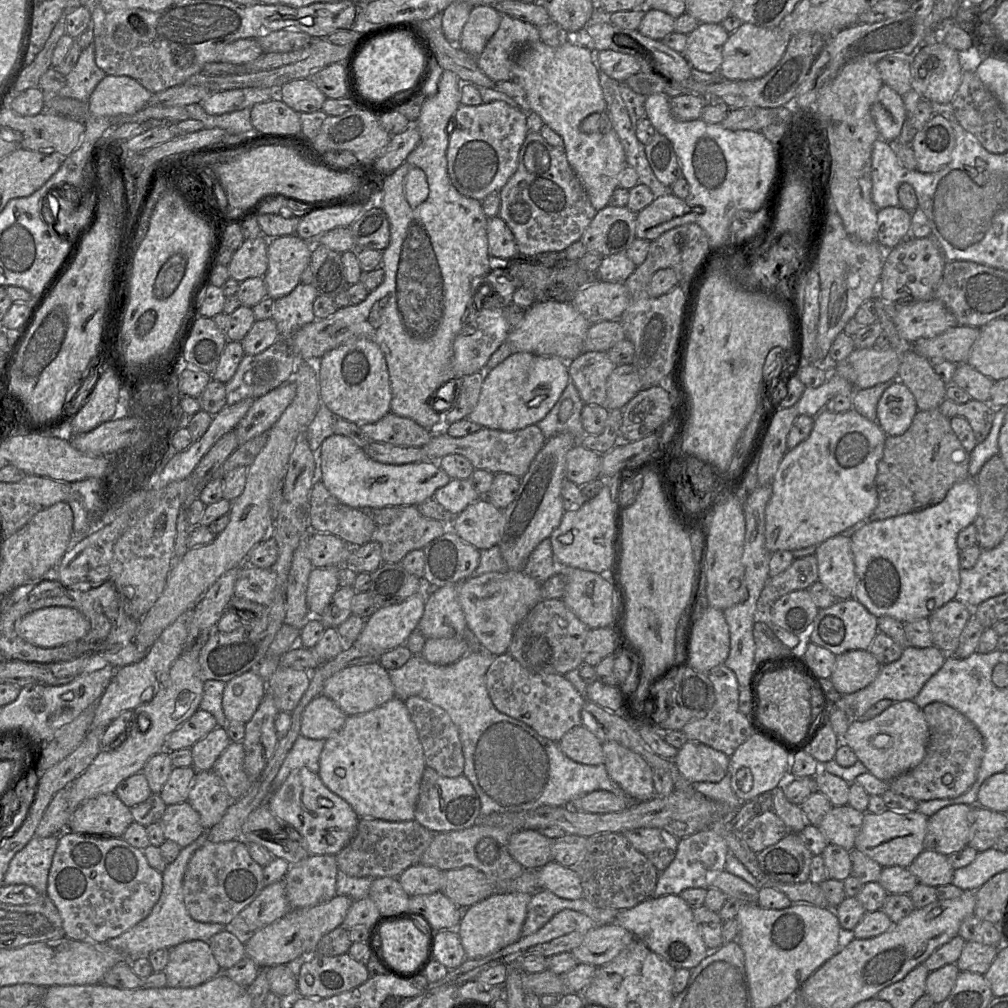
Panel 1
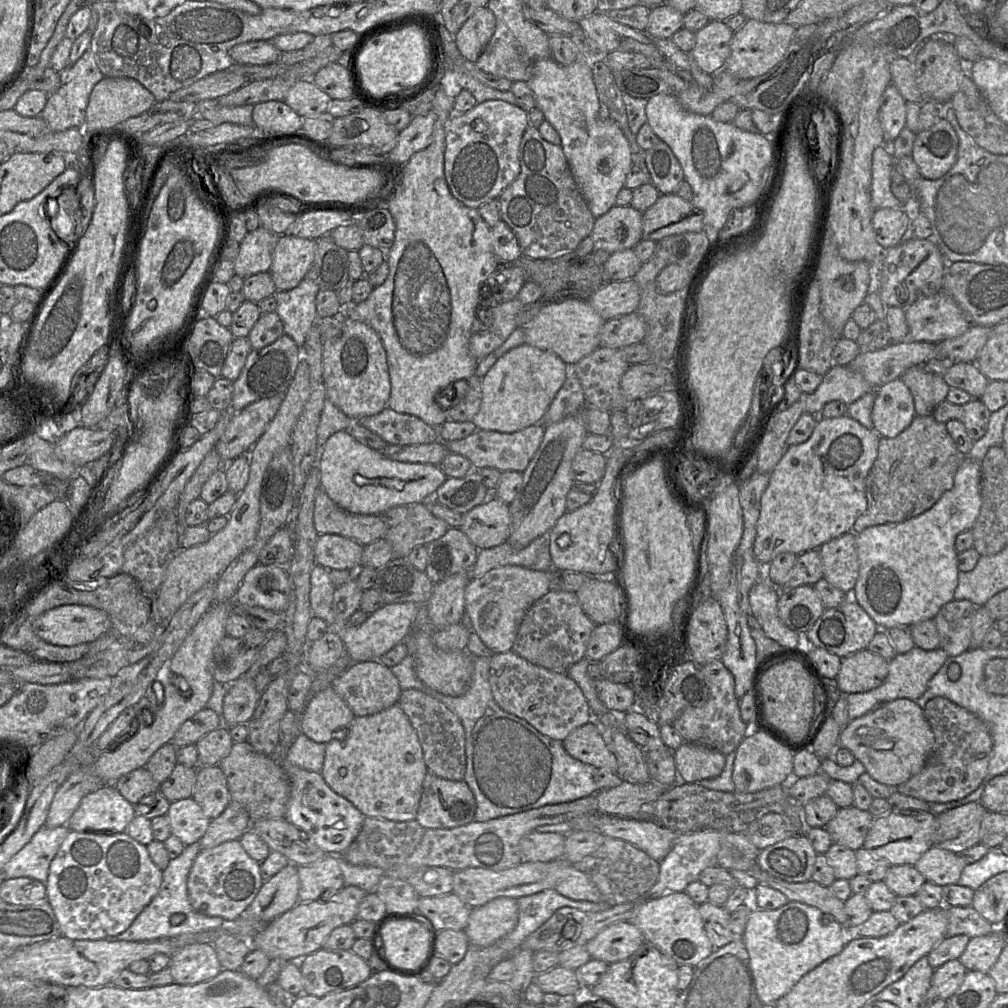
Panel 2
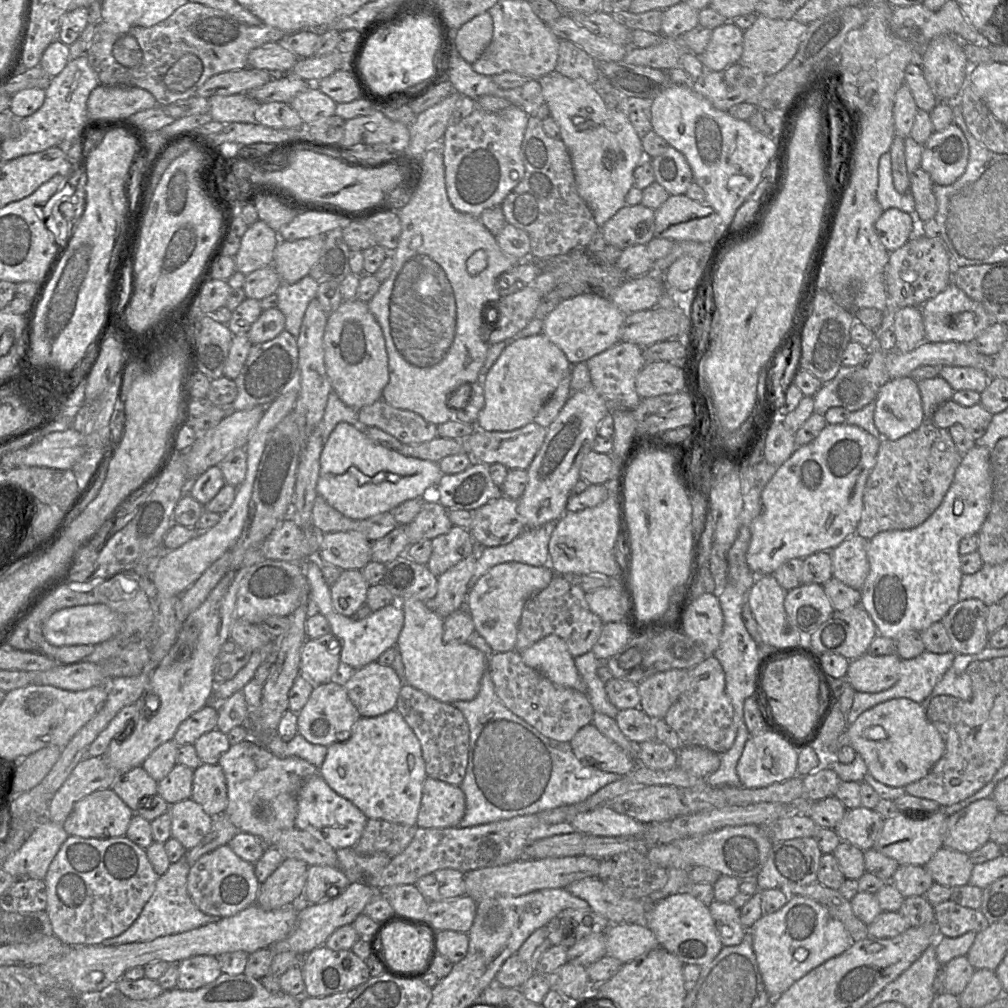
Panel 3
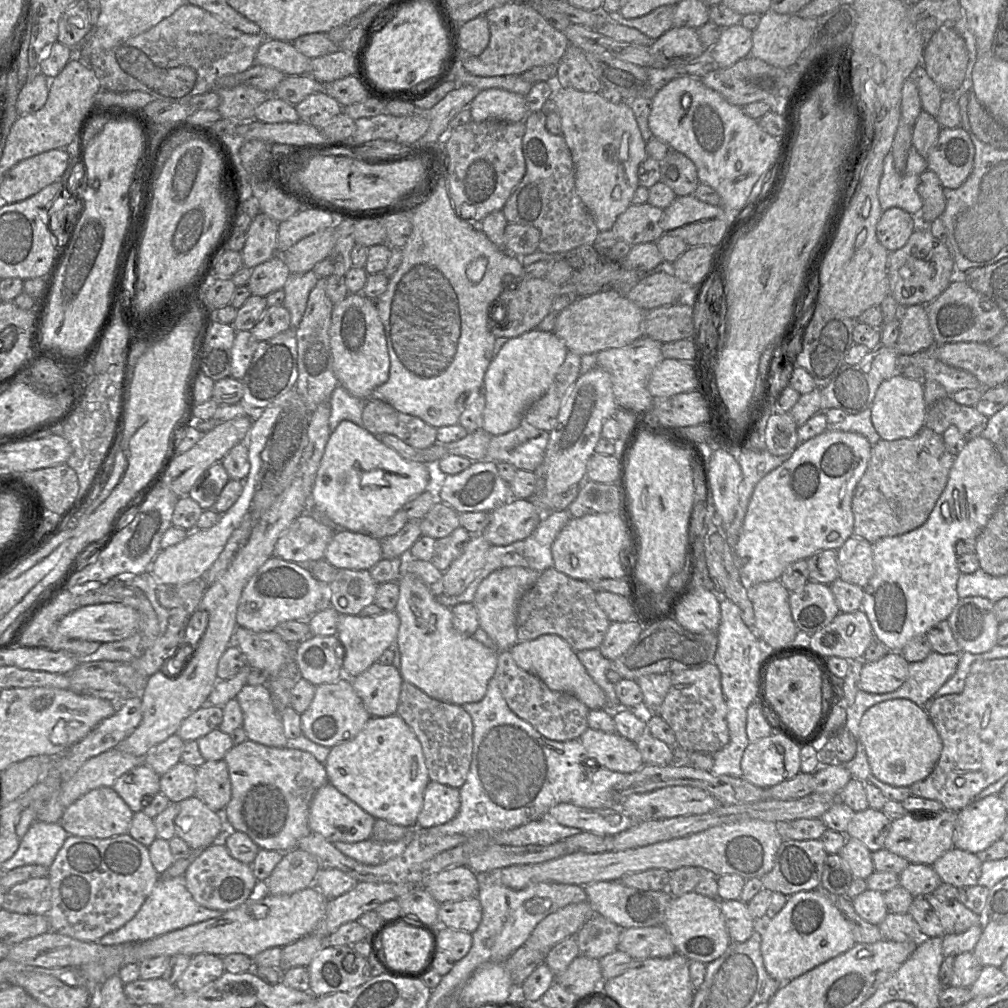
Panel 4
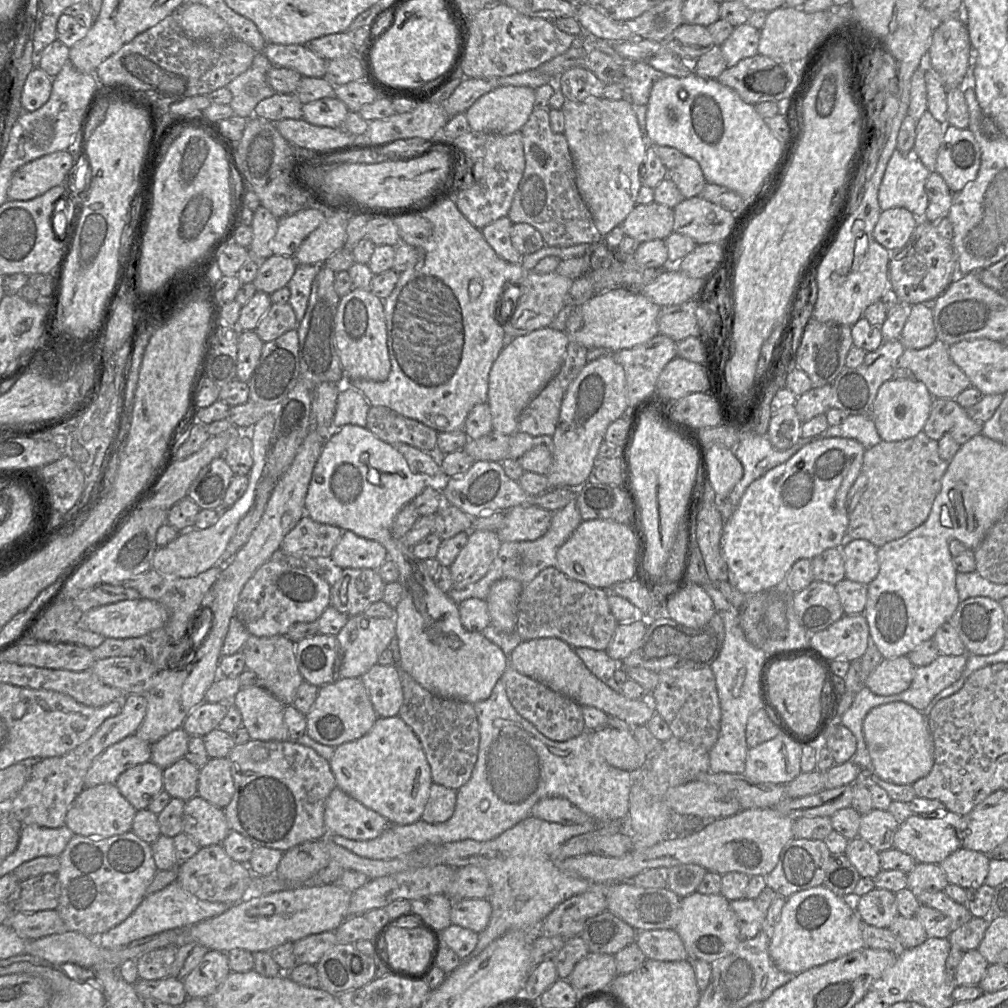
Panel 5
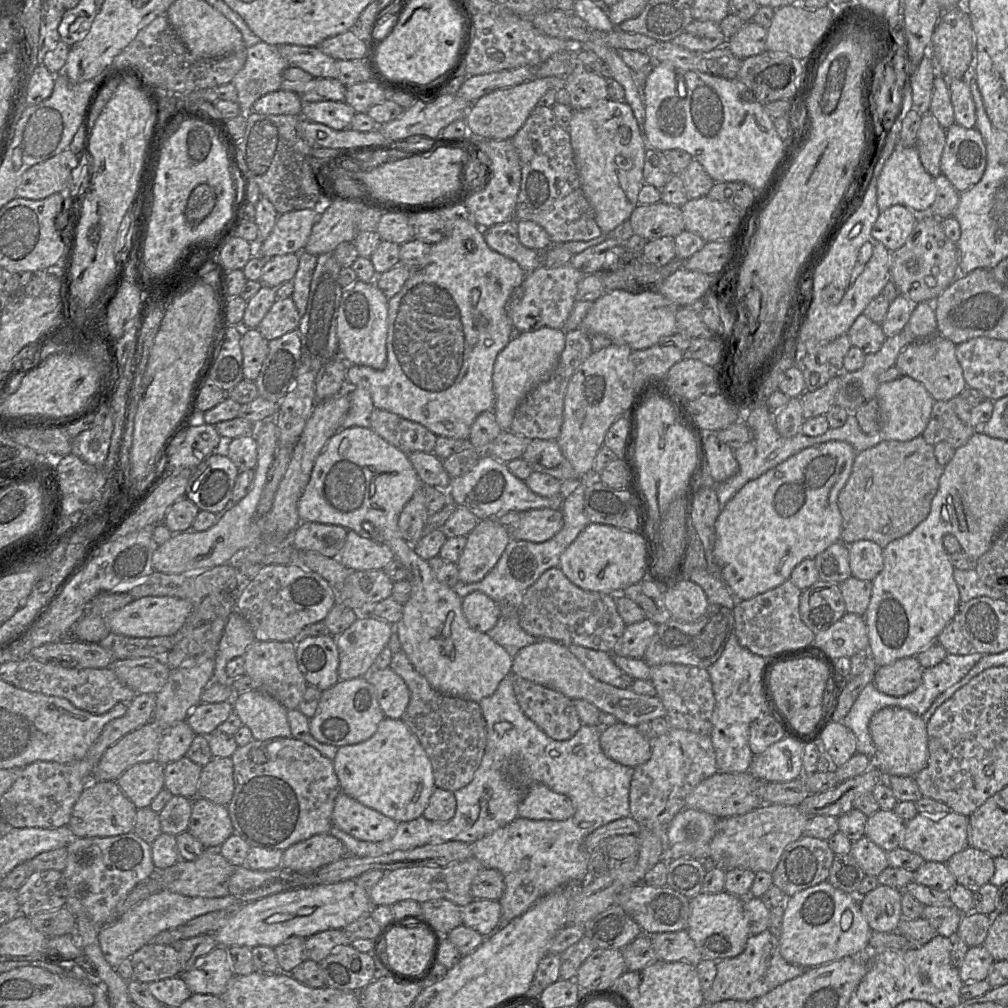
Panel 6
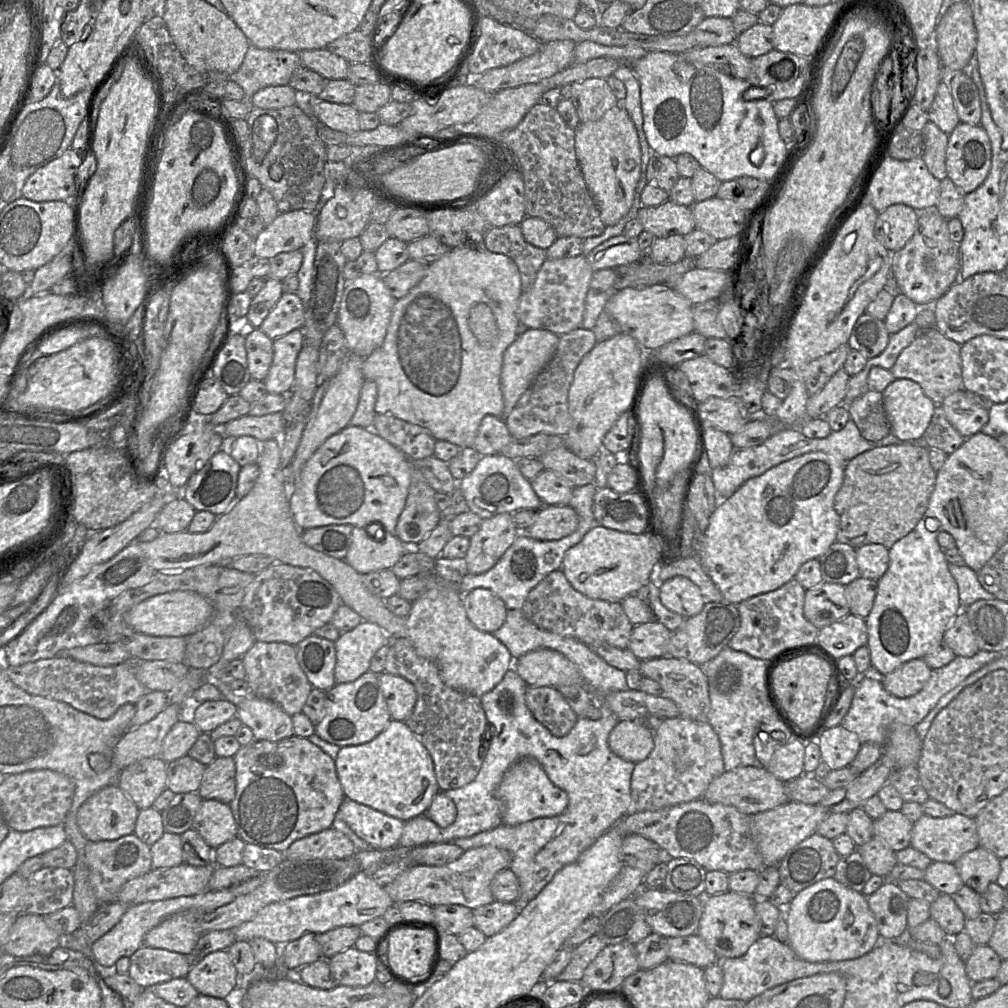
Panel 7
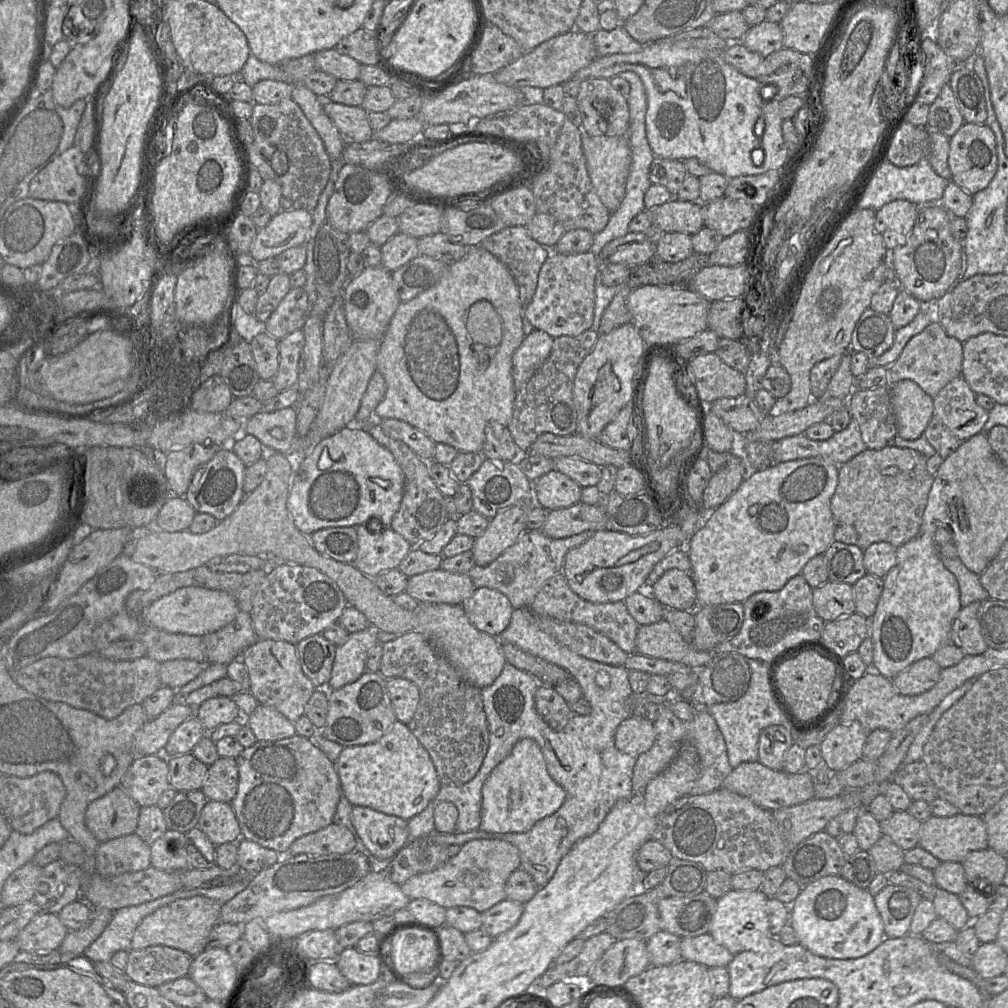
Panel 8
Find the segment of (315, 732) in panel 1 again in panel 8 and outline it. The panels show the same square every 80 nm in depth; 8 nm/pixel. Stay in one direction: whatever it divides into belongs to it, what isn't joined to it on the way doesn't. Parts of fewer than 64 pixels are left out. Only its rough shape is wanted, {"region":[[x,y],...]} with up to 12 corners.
{"region":[[365,671],[328,691],[319,731],[344,747],[396,722],[386,679]]}

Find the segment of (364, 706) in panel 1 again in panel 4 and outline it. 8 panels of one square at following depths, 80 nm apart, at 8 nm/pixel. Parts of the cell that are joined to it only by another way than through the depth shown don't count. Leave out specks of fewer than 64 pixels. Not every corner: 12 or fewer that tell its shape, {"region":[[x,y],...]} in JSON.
{"region":[[372,664],[354,690],[371,717],[397,714],[403,678]]}

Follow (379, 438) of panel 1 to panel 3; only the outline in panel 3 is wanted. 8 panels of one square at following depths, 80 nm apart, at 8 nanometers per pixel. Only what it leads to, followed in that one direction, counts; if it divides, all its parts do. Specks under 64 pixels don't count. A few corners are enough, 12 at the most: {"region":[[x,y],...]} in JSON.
{"region":[[380,399],[358,410],[358,426],[403,444],[438,437],[438,426]]}

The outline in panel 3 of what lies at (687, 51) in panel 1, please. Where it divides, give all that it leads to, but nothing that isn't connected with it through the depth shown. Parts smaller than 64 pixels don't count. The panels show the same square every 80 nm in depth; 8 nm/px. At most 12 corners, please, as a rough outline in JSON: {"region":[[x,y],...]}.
{"region":[[733,21],[712,30],[697,55],[706,70],[740,61],[743,30]]}

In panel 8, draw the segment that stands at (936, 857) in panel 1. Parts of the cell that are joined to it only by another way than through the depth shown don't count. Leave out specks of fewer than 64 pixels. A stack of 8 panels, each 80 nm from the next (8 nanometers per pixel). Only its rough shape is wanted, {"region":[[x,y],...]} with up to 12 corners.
{"region":[[990,848],[972,851],[962,865],[984,895],[1003,884],[1007,859]]}

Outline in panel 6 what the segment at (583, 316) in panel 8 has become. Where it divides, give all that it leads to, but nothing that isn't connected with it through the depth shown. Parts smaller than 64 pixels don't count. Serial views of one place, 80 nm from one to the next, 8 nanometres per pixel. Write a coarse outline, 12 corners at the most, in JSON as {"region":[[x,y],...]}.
{"region":[[570,263],[526,274],[507,302],[513,328],[563,330],[584,276]]}

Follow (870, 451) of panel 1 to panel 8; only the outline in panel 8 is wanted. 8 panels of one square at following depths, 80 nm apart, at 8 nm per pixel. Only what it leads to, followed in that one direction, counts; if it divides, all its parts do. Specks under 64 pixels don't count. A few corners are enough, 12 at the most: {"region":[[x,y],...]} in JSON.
{"region":[[839,466],[749,468],[685,547],[697,607],[779,591],[835,541]]}

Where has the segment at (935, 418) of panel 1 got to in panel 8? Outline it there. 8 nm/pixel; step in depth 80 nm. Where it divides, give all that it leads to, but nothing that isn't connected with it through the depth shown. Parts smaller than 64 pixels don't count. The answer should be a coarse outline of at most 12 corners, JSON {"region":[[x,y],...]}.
{"region":[[887,445],[840,465],[834,540],[915,537],[934,481]]}

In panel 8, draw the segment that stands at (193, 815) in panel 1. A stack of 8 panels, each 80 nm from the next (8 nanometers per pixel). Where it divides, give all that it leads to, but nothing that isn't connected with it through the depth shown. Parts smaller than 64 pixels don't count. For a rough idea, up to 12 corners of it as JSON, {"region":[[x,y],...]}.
{"region":[[208,801],[197,827],[215,846],[236,843],[231,803]]}

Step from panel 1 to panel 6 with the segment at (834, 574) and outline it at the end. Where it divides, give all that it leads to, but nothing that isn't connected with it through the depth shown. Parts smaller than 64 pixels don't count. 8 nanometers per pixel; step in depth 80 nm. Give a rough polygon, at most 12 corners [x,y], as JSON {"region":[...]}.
{"region":[[870,540],[849,547],[851,576],[872,581],[883,549]]}

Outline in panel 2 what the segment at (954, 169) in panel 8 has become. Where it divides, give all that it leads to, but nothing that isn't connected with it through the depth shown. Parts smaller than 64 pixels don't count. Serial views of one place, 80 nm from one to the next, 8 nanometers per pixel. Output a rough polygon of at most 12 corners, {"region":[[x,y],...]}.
{"region":[[940,119],[916,135],[912,158],[936,180],[957,159],[959,140]]}

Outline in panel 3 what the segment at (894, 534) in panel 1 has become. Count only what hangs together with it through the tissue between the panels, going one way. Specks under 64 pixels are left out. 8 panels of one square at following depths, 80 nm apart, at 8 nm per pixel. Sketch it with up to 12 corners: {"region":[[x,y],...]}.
{"region":[[990,451],[962,456],[922,524],[868,541],[860,605],[895,639],[960,601],[959,543],[992,499]]}

